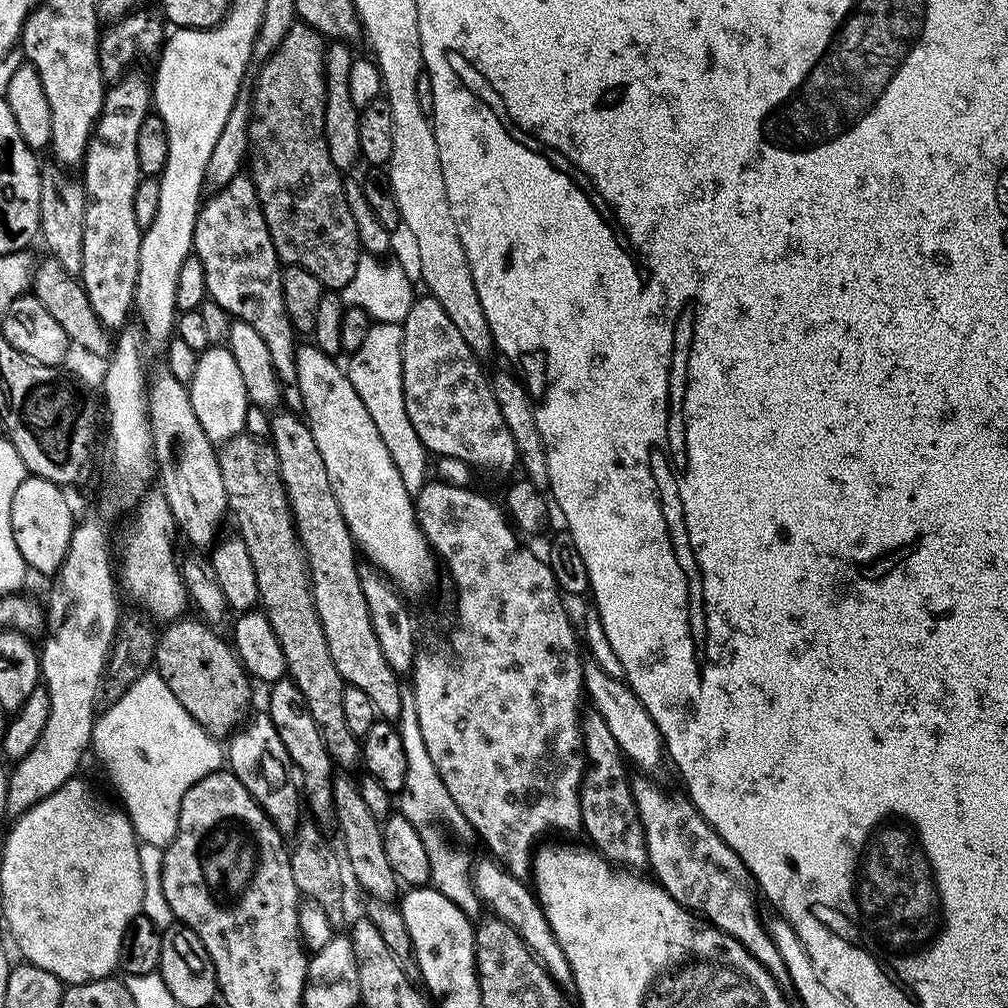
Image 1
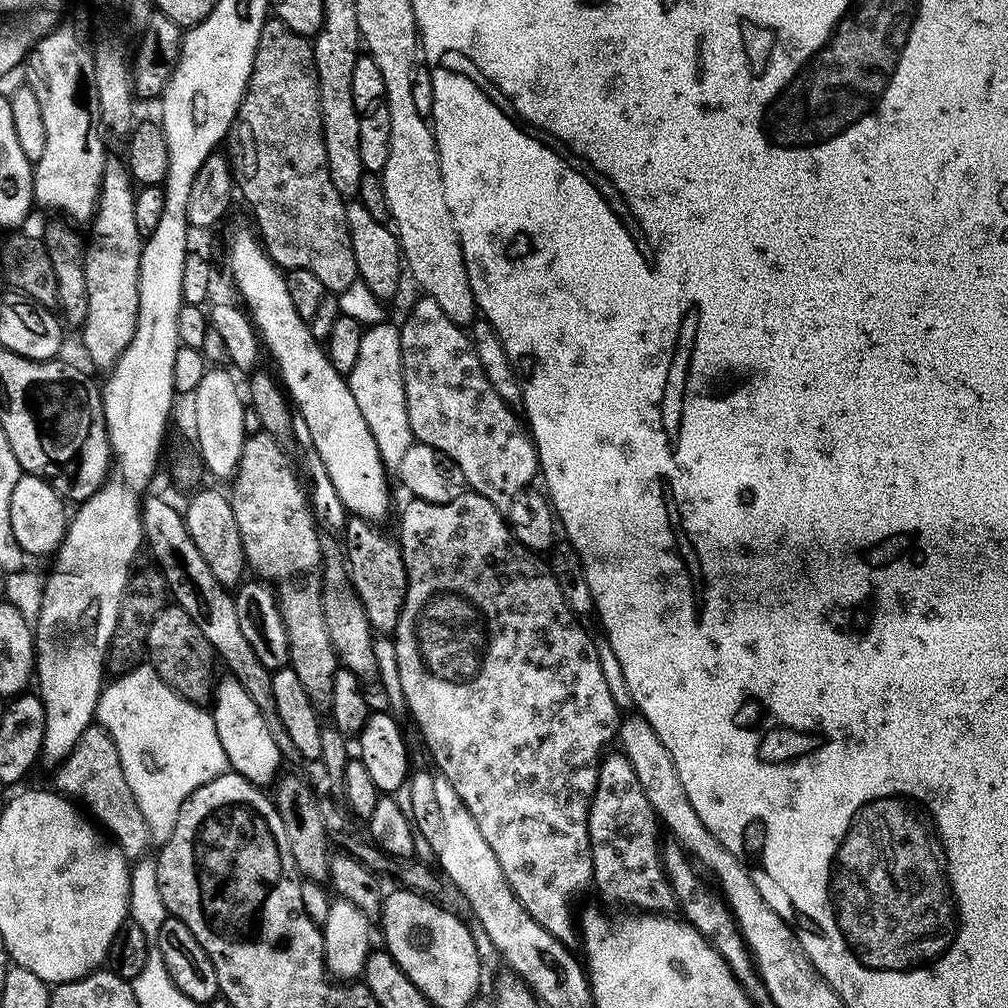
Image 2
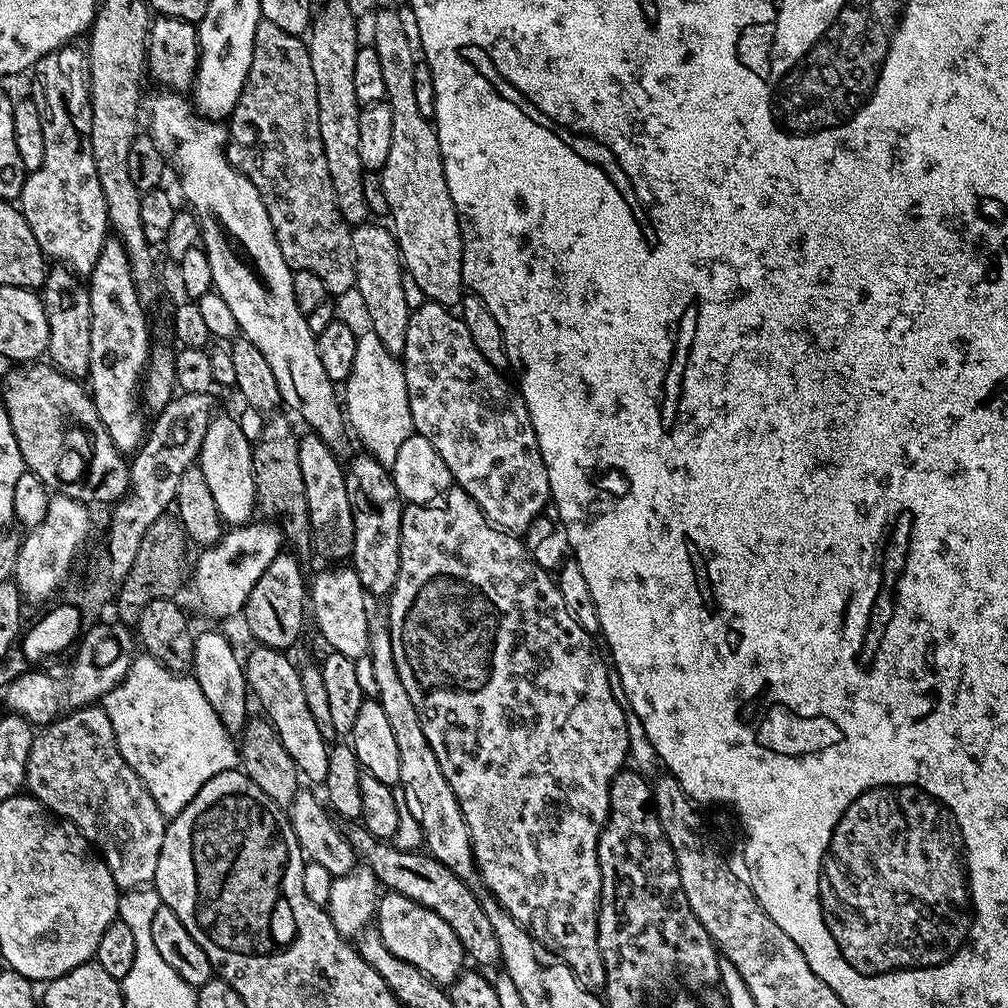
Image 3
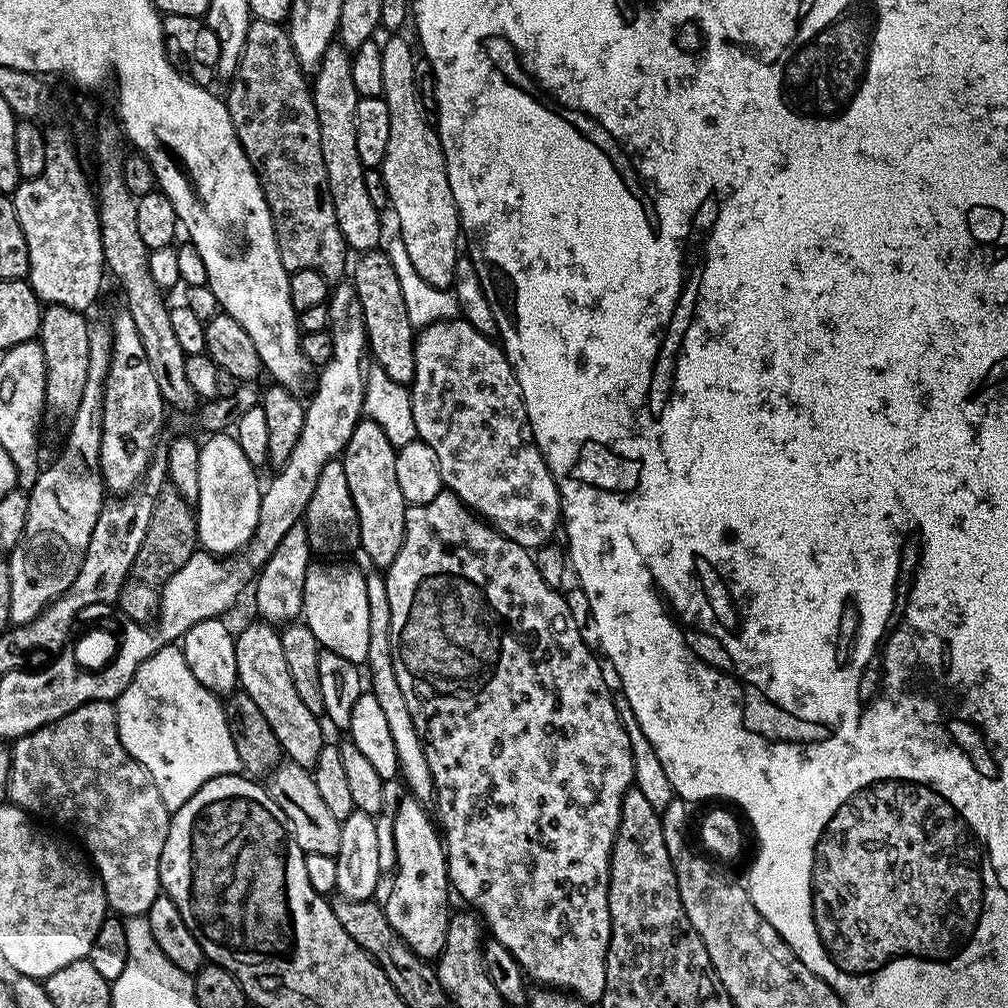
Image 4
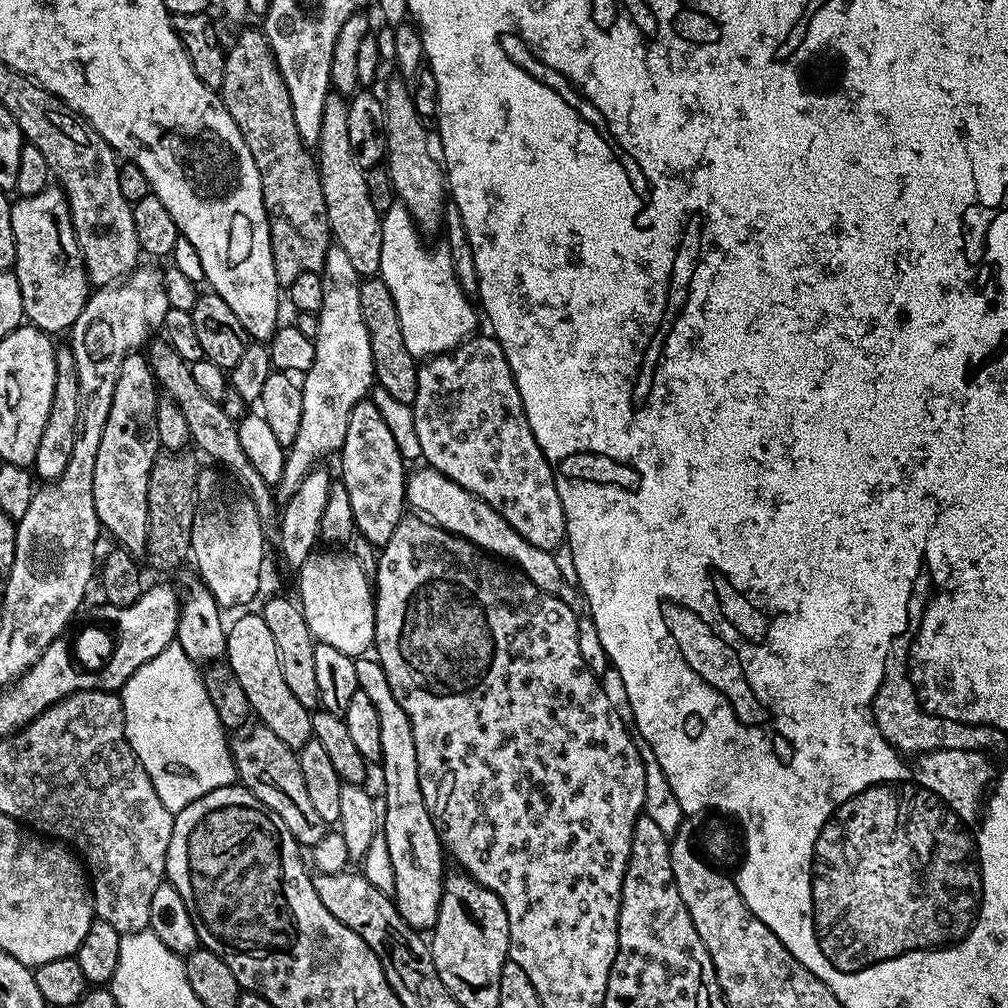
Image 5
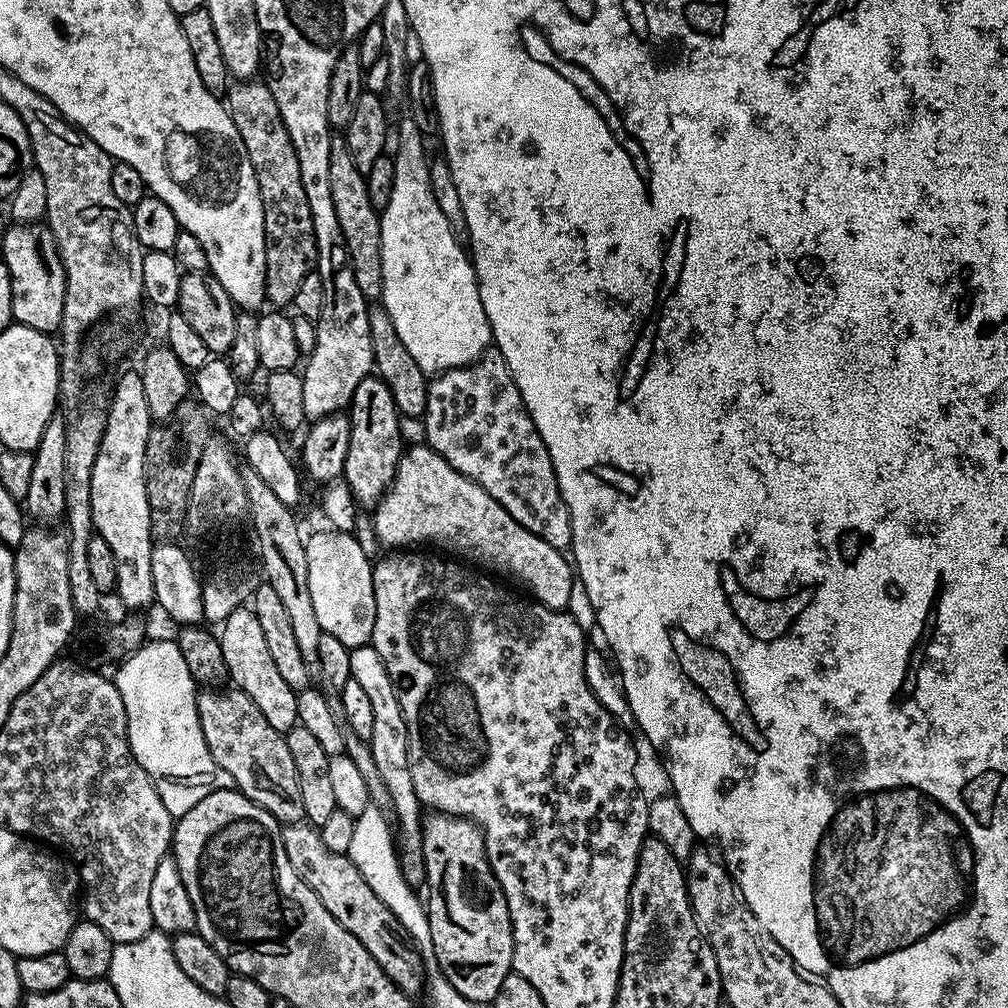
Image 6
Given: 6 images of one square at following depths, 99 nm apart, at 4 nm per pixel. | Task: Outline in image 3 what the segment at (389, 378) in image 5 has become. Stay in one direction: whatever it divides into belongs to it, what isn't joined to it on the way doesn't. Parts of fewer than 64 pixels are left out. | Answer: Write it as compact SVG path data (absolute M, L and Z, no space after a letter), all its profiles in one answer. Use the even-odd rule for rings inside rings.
M365 222L352 228L352 253L356 271L355 295L360 295L364 312L368 315L367 327L378 334L382 346L397 358L403 357L406 346L406 326L408 325L409 306L406 302L404 277L406 269L400 258L400 248L396 245L395 235L387 227Z

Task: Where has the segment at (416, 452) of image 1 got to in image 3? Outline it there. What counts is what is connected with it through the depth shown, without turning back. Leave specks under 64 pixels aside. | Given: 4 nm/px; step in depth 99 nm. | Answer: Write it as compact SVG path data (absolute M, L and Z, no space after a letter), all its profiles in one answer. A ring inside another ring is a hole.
M371 330L361 331L356 341L358 351L354 354L354 366L342 384L342 412L351 435L353 432L360 439L364 447L361 449L382 467L391 469L402 442L414 434L404 366Z

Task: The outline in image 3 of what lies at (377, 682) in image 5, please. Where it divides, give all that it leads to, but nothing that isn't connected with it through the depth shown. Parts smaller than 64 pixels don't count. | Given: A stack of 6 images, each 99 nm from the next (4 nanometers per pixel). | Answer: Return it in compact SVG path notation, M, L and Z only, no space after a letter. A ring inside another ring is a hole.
M385 891L376 905L374 924L379 928L382 942L386 942L390 954L398 954L398 958L410 962L410 966L418 966L418 970L422 970L422 974L429 976L434 983L450 986L460 977L461 972L465 971L466 957L462 942L458 942L458 934L454 934L454 930L450 930L450 926L446 926L446 922L442 922L442 918L438 918L434 910L426 910L426 906L397 892Z

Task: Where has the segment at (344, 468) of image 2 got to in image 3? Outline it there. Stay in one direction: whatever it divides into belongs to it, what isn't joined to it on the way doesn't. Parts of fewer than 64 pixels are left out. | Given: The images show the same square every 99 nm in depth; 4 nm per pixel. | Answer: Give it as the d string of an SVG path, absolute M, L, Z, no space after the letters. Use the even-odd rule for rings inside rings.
M167 90L159 94L161 96L152 104L152 125L146 128L146 132L166 157L171 171L172 168L176 171L176 176L180 179L180 192L188 199L187 207L200 224L199 239L204 253L210 258L214 291L226 298L226 306L230 306L243 339L254 342L254 346L262 350L266 362L270 362L270 370L274 370L274 378L278 378L281 401L300 412L301 418L308 423L307 427L327 445L335 445L335 440L342 439L344 432L346 436L346 420L338 403L338 388L326 374L322 358L318 358L316 338L308 325L307 315L300 312L294 302L293 271L286 266L282 250L278 250L278 242L274 238L274 230L270 226L270 218L258 190L228 162L226 128L223 123L197 114L183 95Z

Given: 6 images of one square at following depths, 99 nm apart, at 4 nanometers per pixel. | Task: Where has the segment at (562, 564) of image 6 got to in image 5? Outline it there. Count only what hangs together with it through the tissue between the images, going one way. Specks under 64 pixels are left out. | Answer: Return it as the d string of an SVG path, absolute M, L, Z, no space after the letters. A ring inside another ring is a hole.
M420 466L413 476L411 473L407 477L406 504L413 513L423 516L425 520L432 521L448 532L453 532L455 536L470 541L488 555L511 562L524 573L527 580L534 582L534 586L538 586L543 592L556 594L561 591L559 588L564 584L564 572L549 549L526 542L526 538L522 538L522 534L518 534L518 530L514 530L514 526L510 526L510 522L506 522L506 518L502 518L498 510L482 502L482 498L462 490L458 482L450 482L450 478L446 478L438 470Z

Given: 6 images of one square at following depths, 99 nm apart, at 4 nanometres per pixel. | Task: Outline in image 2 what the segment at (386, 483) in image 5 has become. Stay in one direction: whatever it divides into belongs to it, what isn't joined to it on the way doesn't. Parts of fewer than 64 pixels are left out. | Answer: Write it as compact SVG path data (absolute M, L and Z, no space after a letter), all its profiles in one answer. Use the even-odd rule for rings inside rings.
M353 515L342 529L342 536L344 536L342 551L348 566L348 579L351 580L352 589L355 590L356 596L362 602L362 610L366 610L368 625L372 628L373 633L392 634L395 633L398 618L402 614L402 602L406 602L408 575L404 559L400 553L399 543L393 537L391 540L380 527L379 523L366 520L363 516Z

